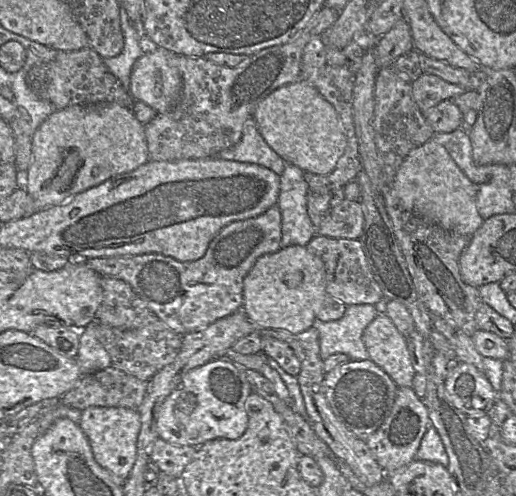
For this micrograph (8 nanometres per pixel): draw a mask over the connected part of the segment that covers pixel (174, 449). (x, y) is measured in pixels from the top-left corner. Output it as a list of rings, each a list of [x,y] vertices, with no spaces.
[[[159,438],[153,445],[150,461],[155,463],[161,472],[180,480],[196,450],[197,447],[173,445]]]

